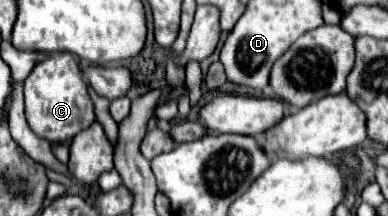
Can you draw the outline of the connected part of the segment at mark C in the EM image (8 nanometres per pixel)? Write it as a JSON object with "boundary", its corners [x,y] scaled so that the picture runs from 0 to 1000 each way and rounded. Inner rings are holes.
{"boundary":[[[175,241],[134,250],[124,278],[103,287],[82,343],[62,370],[67,444],[67,556],[82,611],[134,667],[175,657],[201,611],[227,593],[242,546],[242,500],[227,444],[227,398],[216,389],[196,269]]]}

